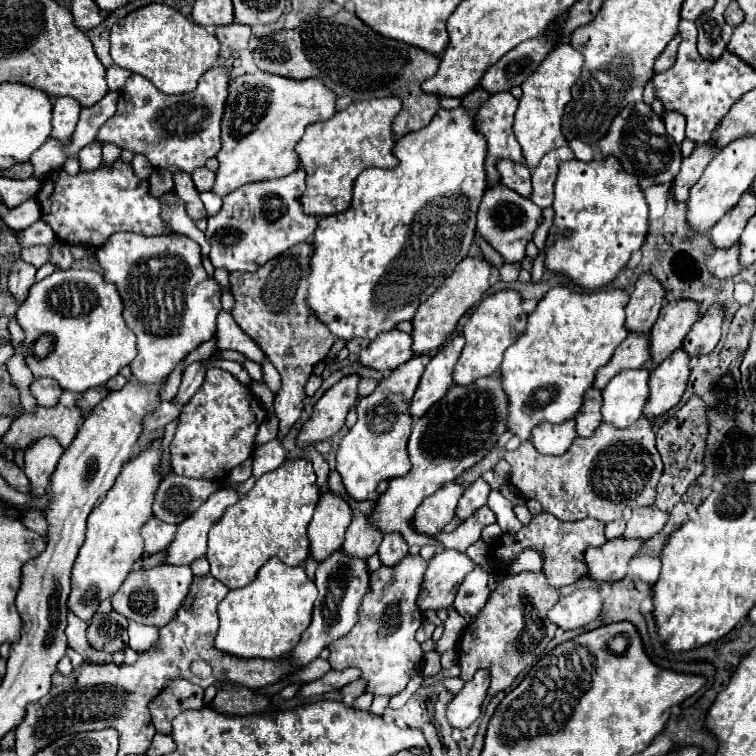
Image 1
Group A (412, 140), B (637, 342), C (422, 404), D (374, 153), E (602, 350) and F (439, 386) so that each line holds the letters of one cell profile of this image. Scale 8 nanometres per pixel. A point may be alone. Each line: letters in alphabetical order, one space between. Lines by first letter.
A
B
C F
D
E

